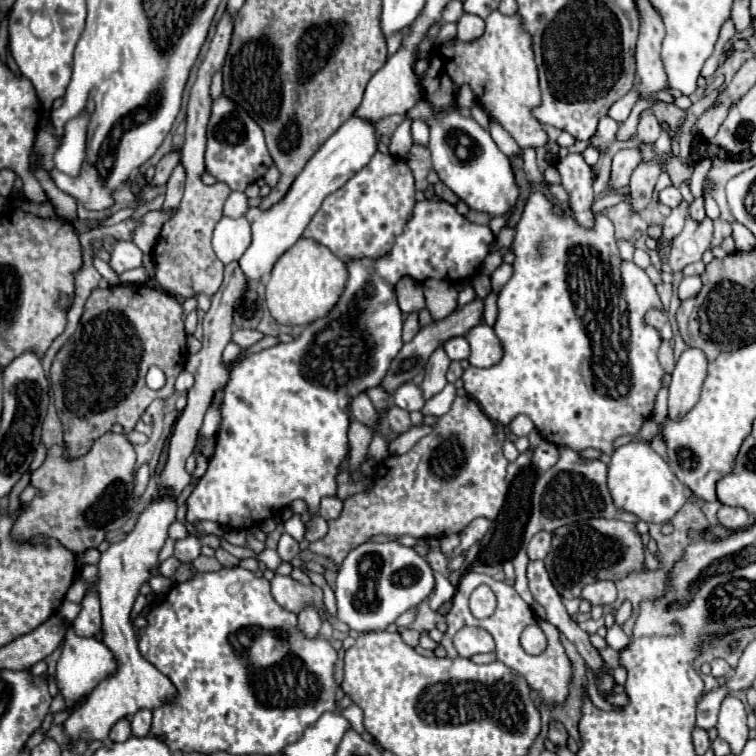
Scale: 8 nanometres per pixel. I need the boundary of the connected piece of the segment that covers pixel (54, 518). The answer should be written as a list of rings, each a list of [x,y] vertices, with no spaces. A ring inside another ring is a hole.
[[[104,433],[86,455],[68,459],[64,445],[52,445],[46,461],[32,473],[32,485],[42,491],[18,517],[12,537],[16,541],[48,535],[70,551],[88,551],[106,539],[106,533],[120,529],[134,509],[134,445],[122,433]]]

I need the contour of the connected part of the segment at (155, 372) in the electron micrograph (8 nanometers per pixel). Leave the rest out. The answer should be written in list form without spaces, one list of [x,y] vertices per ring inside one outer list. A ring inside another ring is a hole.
[[[152,367],[152,369],[148,371],[148,375],[146,375],[146,385],[148,385],[150,389],[160,389],[164,383],[166,383],[164,373],[162,373],[158,367]]]

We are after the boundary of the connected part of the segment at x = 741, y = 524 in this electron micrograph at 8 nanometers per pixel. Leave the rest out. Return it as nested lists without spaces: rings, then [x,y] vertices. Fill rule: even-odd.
[[[722,505],[716,513],[718,517],[718,523],[724,525],[726,529],[730,531],[738,531],[738,529],[744,529],[748,527],[748,511],[744,511],[742,507],[728,507],[728,505]]]

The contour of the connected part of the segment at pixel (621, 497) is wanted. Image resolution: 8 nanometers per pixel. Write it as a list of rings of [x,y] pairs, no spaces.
[[[644,441],[618,447],[608,465],[608,489],[618,509],[624,509],[646,523],[666,523],[686,503],[686,487],[670,471],[668,463]]]

